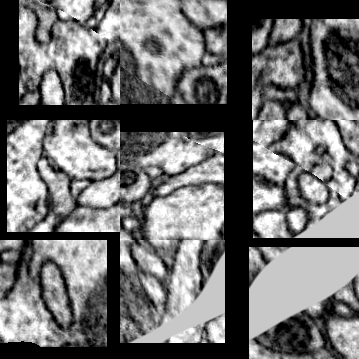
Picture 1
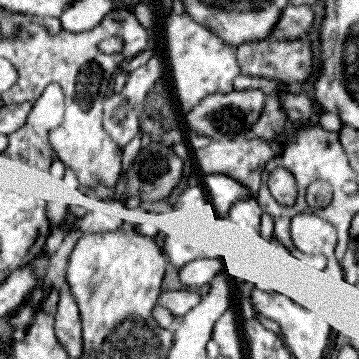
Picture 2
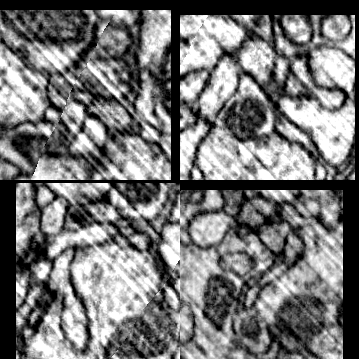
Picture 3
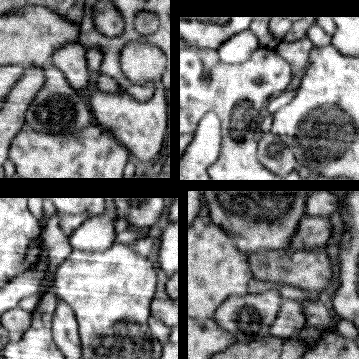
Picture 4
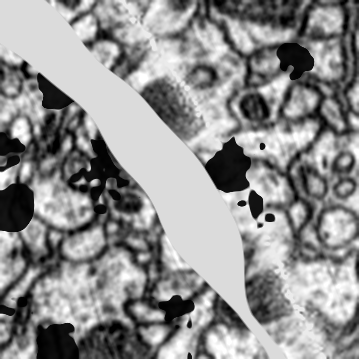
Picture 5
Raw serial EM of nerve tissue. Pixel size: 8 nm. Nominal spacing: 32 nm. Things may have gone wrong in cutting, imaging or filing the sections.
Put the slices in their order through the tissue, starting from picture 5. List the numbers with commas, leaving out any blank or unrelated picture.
5, 1, 4, 2, 3

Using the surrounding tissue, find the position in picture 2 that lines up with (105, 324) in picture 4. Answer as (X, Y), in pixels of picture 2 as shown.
(109, 322)

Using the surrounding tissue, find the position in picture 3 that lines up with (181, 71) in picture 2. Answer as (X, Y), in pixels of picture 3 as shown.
(1, 100)

